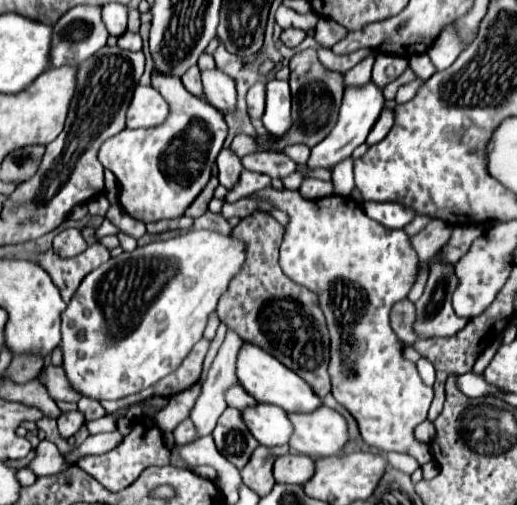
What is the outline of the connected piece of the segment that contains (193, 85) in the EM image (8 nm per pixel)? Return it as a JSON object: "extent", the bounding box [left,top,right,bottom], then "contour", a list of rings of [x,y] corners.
{"extent":[181,66,203,98],"contour":[[[193,66],[191,70],[187,70],[187,74],[181,76],[181,82],[183,82],[183,86],[185,86],[193,96],[203,98],[203,86],[201,86],[201,78],[199,78],[199,68],[197,68],[197,66]]]}

